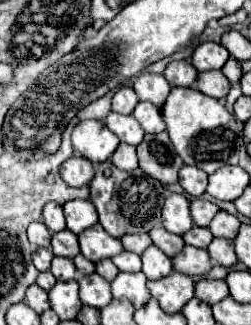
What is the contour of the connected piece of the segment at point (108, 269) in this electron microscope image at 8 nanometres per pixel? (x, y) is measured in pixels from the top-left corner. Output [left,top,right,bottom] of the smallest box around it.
[95,259,119,281]

